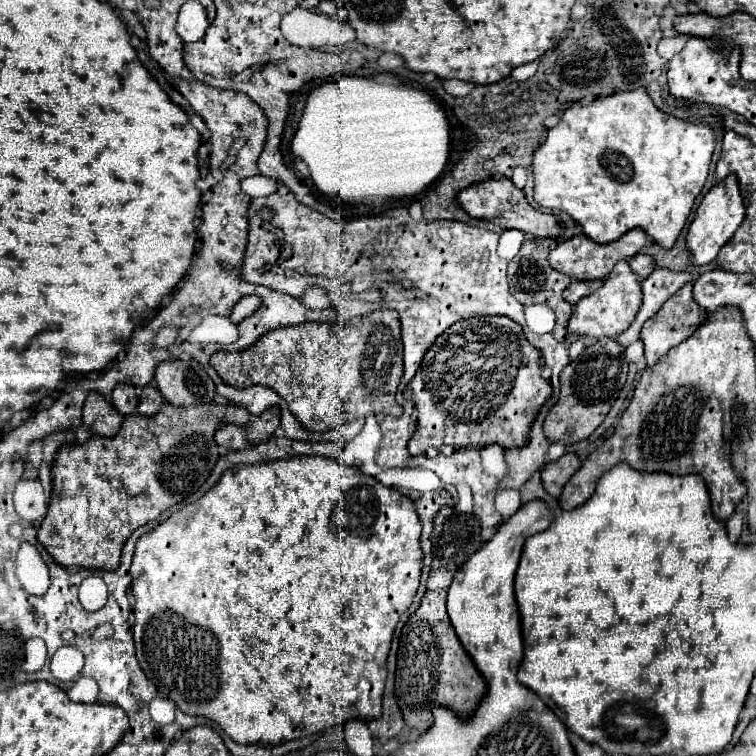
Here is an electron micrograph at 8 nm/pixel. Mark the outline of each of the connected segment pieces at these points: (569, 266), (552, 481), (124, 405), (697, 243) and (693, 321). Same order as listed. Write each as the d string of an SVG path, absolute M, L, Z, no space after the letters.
M633 229L631 233L625 233L619 241L607 243L607 245L599 245L595 241L591 241L587 235L577 235L573 239L567 239L563 243L559 243L551 253L549 253L549 263L553 269L557 269L559 273L571 277L571 279L579 279L579 281L593 281L593 279L607 279L609 273L613 271L615 263L621 259L631 259L635 257L641 247L645 245L647 235L641 229Z
M567 453L563 455L559 461L551 461L547 467L543 467L541 471L541 481L545 491L551 497L559 497L559 493L563 491L563 485L571 479L571 475L581 467L581 461L577 459L577 455Z
M117 385L115 391L111 393L111 403L113 407L121 413L121 415L135 415L137 413L137 403L139 403L139 397L137 397L137 391L135 387L131 385Z
M727 175L725 181L713 185L713 189L701 199L695 211L695 219L687 233L687 247L693 253L691 261L695 265L711 263L717 257L719 249L727 243L727 239L733 237L733 233L743 223L743 219L745 219L745 207L743 207L743 197L739 191L739 181L735 175Z
M687 283L687 285L685 285L683 289L679 289L679 293L675 293L675 297L671 297L671 301L667 301L667 305L663 305L663 309L659 309L659 313L655 313L655 317L653 317L651 321L647 321L647 325L643 325L643 329L641 329L641 341L643 341L643 345L645 345L647 365L655 365L669 349L677 347L683 339L687 339L689 333L691 333L703 319L707 319L707 311L693 301L691 283Z

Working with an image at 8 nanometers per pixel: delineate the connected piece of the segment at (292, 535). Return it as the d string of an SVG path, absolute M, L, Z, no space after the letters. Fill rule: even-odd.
M291 457L291 459L257 463L257 465L237 465L229 471L225 471L223 477L219 479L219 483L209 493L205 493L199 501L195 501L191 505L185 505L179 513L173 513L167 521L163 521L159 527L155 527L151 533L143 535L137 541L135 555L133 555L133 565L131 565L131 577L133 577L131 593L135 597L133 637L135 637L137 661L143 669L143 673L147 675L147 679L157 687L159 697L175 701L175 705L185 715L199 715L199 717L207 717L207 719L215 721L239 745L279 745L279 743L285 743L285 741L315 735L315 733L325 731L329 727L339 727L339 725L343 725L351 719L377 719L381 715L381 699L383 699L385 677L387 677L387 655L389 655L389 649L391 649L393 631L395 631L395 625L397 625L401 613L407 611L407 607L411 605L411 601L417 593L417 587L419 587L419 579L421 579L423 551L421 551L421 545L419 545L419 537L421 537L421 525L419 525L419 517L415 513L415 505L411 505L411 499L403 497L399 491L395 491L391 487L381 485L375 477L363 475L361 469L347 467L343 461L335 461L335 459L329 459L329 457Z

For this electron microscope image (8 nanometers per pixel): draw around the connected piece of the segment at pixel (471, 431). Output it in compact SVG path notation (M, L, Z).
M475 317L455 323L427 351L419 373L409 385L411 399L419 411L417 431L409 441L409 453L425 455L429 449L439 451L443 445L451 445L455 449L483 449L487 445L511 449L527 445L529 429L541 407L551 397L551 385L541 377L539 359L539 349L525 339L521 327L509 317Z

